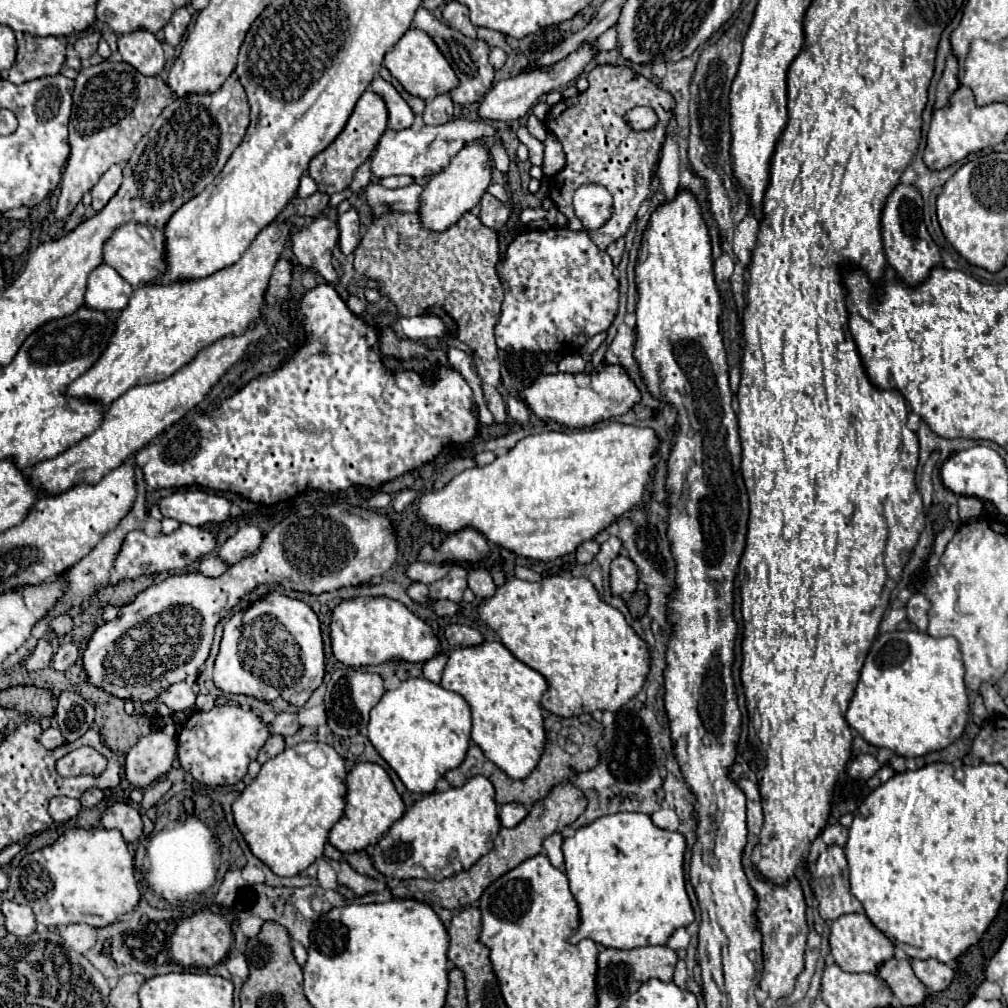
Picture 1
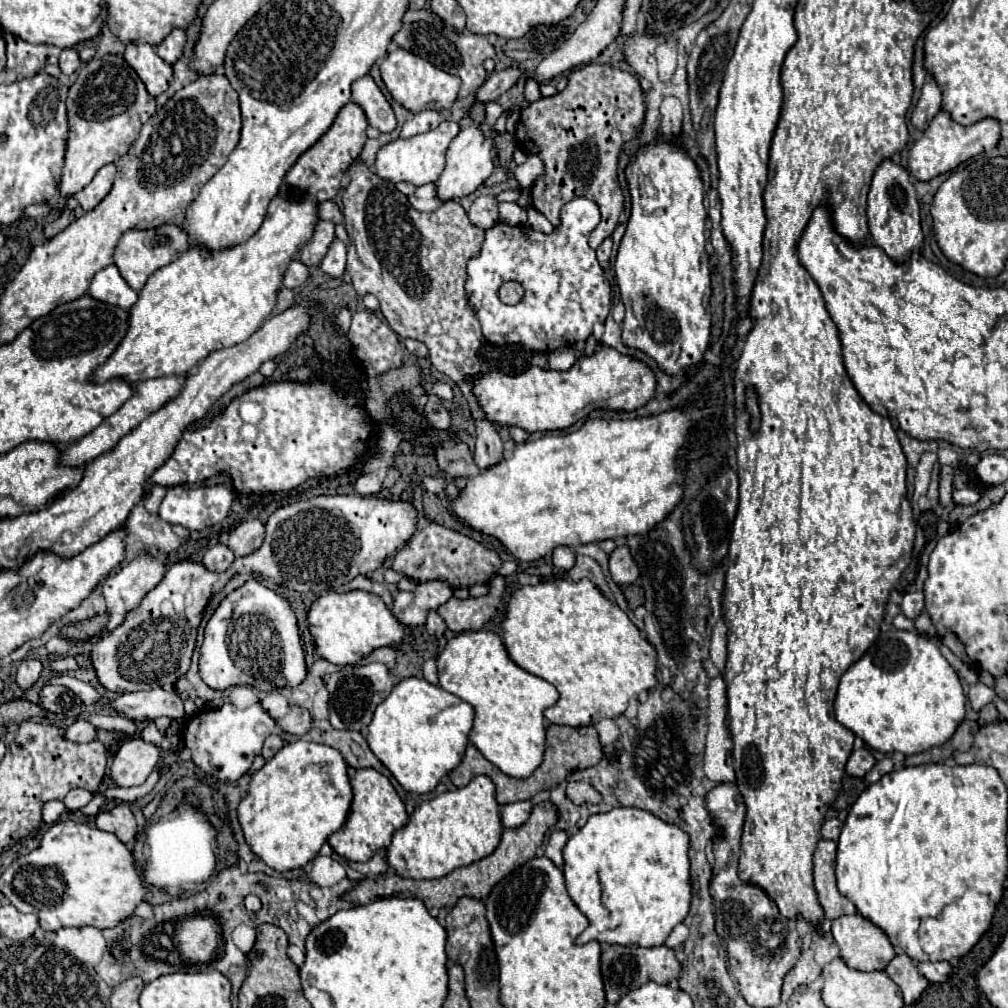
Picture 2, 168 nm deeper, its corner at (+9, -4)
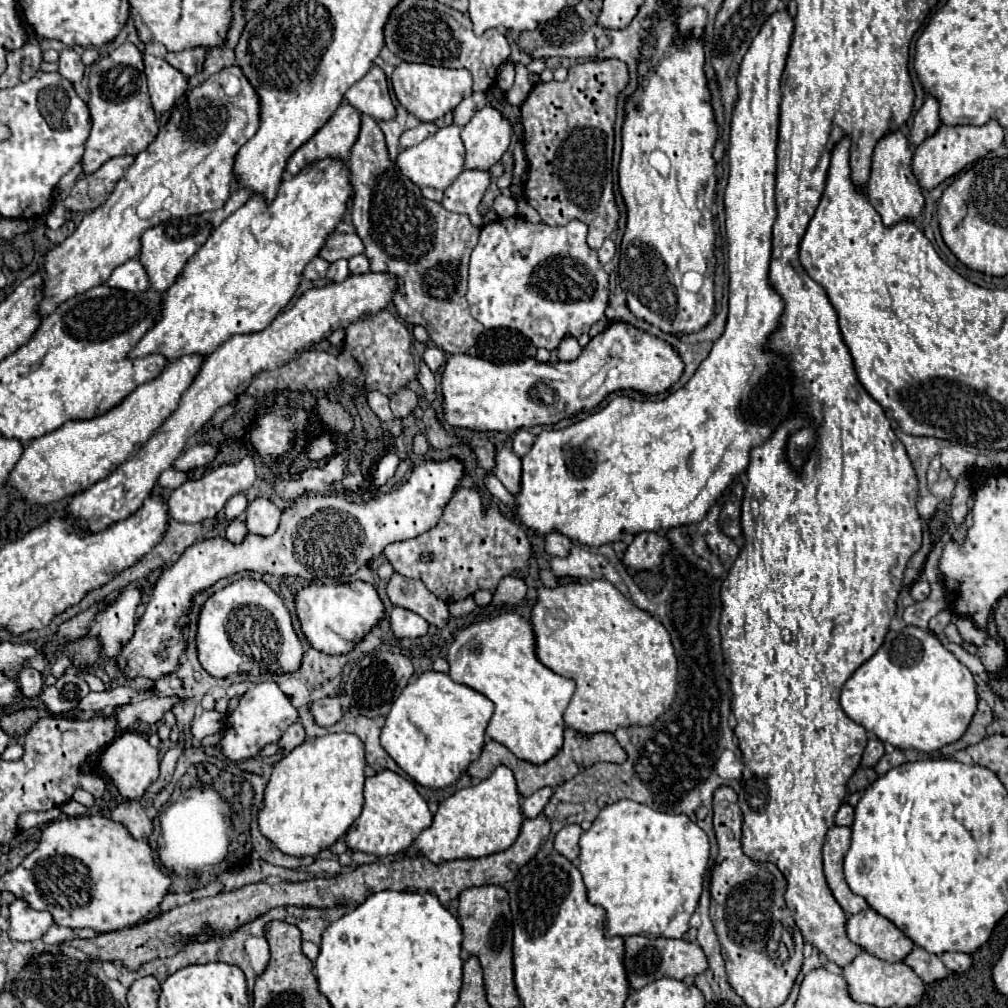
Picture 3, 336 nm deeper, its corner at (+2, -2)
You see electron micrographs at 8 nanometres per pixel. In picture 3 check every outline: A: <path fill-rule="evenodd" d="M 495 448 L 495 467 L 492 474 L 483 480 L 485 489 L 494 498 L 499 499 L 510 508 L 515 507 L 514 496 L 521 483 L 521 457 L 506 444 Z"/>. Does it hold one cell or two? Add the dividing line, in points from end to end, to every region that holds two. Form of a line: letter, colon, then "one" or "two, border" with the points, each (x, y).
A: two, border (492, 474), (501, 484), (512, 494)

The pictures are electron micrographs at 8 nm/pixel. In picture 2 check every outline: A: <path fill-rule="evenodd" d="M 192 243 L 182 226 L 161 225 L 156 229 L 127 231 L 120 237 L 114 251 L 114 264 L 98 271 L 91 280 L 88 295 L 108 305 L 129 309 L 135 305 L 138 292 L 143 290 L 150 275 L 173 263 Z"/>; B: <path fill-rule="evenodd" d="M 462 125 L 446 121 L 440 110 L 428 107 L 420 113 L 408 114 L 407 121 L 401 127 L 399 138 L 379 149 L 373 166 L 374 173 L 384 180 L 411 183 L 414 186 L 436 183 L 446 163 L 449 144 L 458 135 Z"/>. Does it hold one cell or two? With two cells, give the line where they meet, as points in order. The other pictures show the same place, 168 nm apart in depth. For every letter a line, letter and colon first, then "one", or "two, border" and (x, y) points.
A: two, border (114, 263), (122, 278), (134, 290), (138, 291)
B: two, border (443, 120), (430, 130), (399, 138)

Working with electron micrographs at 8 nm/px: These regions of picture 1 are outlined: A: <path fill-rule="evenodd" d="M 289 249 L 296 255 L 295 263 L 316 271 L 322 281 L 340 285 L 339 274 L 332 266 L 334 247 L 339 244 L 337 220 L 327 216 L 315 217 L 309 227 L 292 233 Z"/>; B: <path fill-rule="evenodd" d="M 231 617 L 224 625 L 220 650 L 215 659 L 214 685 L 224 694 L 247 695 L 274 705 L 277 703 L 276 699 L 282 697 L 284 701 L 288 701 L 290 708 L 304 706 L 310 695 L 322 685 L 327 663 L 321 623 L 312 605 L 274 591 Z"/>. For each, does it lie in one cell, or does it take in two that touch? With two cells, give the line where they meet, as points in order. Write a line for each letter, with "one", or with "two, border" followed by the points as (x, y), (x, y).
A: one
B: one

